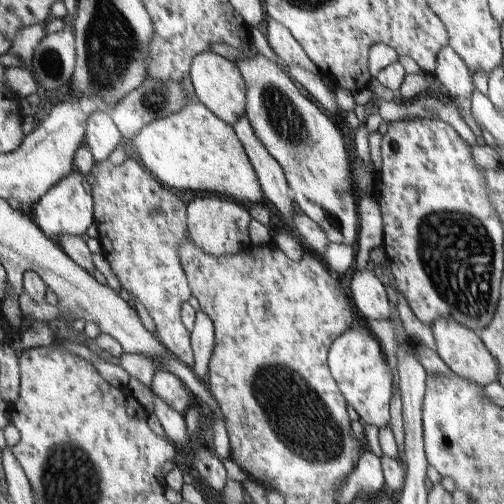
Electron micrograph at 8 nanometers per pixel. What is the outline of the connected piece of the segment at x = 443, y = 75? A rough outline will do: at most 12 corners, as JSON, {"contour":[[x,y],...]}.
{"contour":[[448,44],[432,79],[449,101],[470,98],[471,72]]}

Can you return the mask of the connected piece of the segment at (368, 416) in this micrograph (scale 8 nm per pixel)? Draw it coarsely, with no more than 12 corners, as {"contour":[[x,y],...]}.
{"contour":[[355,326],[328,361],[367,424],[390,424],[392,380],[370,328]]}

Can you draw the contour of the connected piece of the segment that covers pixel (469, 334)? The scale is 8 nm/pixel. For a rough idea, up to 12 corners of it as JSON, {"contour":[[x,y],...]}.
{"contour":[[445,316],[430,329],[451,373],[482,387],[497,362],[477,333]]}

